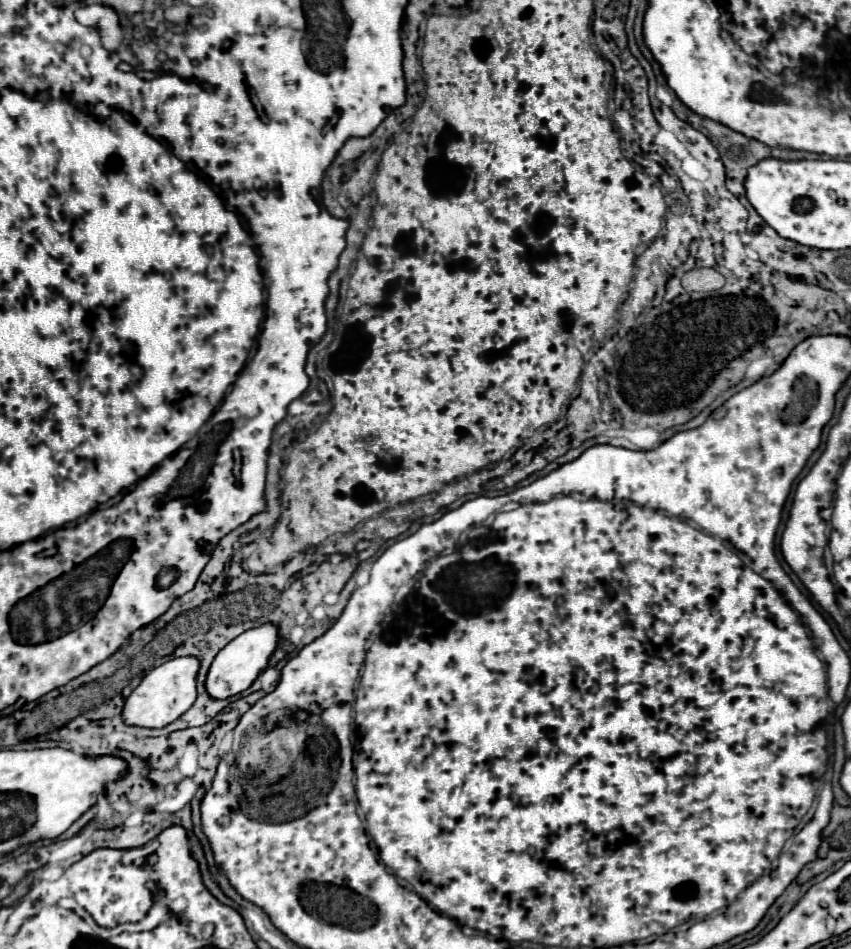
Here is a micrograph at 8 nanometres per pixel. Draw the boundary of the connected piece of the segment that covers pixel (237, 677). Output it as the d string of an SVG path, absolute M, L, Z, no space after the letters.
M264 624L260 628L246 630L244 634L234 638L226 648L222 648L222 652L218 652L218 656L214 658L214 662L208 670L208 676L206 676L206 692L210 694L210 698L224 700L224 698L244 692L256 680L260 670L264 670L268 666L268 658L274 652L276 642L278 642L276 626Z

